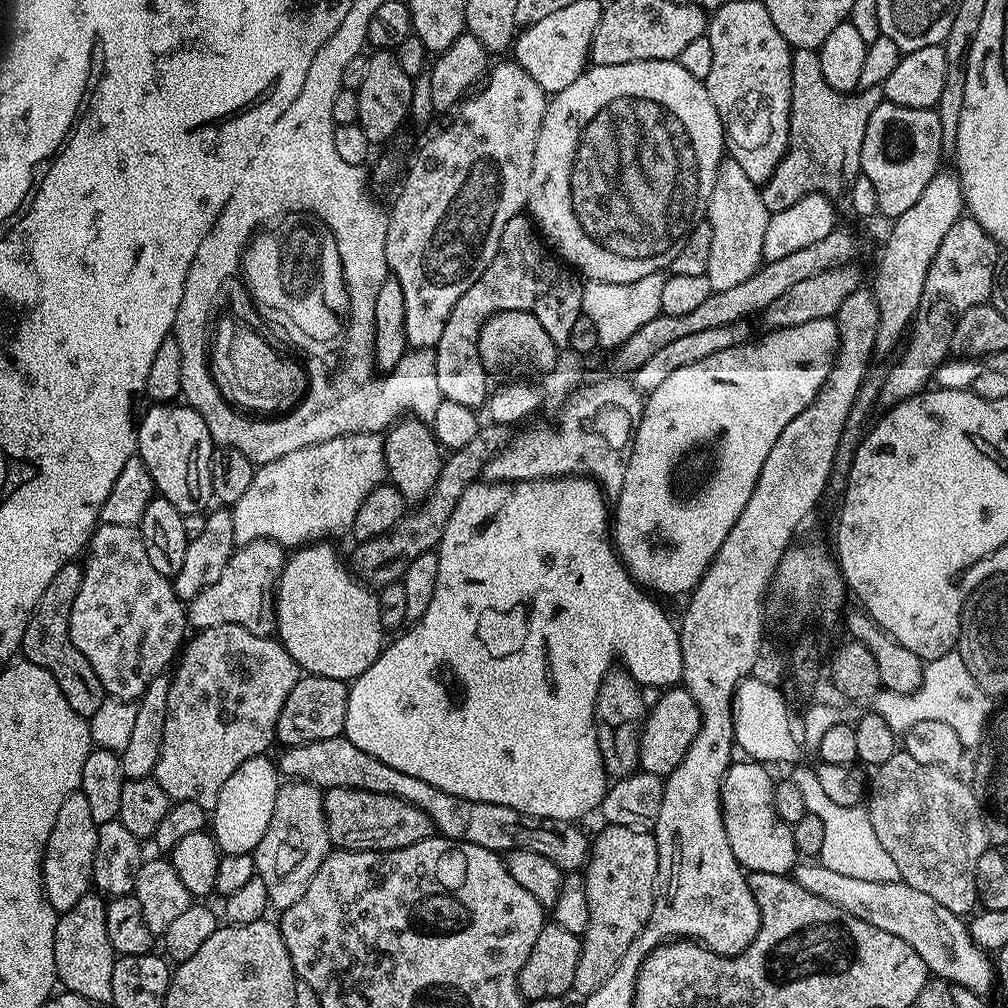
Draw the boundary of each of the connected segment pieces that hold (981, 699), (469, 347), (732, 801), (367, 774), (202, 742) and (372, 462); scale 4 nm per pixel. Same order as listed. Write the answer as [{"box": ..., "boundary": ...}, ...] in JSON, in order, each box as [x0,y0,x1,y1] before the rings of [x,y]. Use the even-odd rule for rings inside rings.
[{"box":[874,650,990,750],"boundary":[[[953,650],[942,654],[942,658],[929,660],[924,665],[924,681],[919,691],[910,696],[903,696],[897,692],[881,691],[875,697],[874,708],[881,716],[890,722],[890,726],[903,730],[911,726],[912,722],[933,720],[946,722],[958,734],[958,742],[966,750],[972,750],[984,738],[984,730],[990,719],[990,697],[979,682],[966,670],[966,662],[962,662],[959,651]]]},{"box":[435,252,581,409],"boundary":[[[548,252],[544,255],[544,264],[528,264],[528,276],[504,276],[504,272],[496,272],[492,276],[492,268],[488,266],[480,275],[484,284],[492,280],[492,296],[488,296],[488,288],[484,288],[484,308],[468,308],[468,296],[472,292],[480,292],[480,281],[477,279],[474,285],[458,298],[454,304],[454,310],[447,318],[446,326],[442,332],[442,338],[435,346],[436,364],[435,370],[438,374],[438,386],[441,395],[450,401],[459,402],[477,409],[481,407],[488,398],[490,386],[487,386],[488,373],[480,364],[480,356],[476,352],[476,339],[472,334],[479,334],[484,319],[492,316],[495,312],[509,312],[518,310],[534,314],[538,322],[545,327],[547,334],[557,347],[565,347],[569,340],[569,330],[581,313],[581,287],[566,274],[563,265],[557,257]],[[562,319],[562,324],[558,322]]]},{"box":[720,758,798,876],"boundary":[[[744,758],[732,763],[720,787],[720,809],[730,838],[730,850],[741,868],[748,872],[788,876],[798,863],[798,853],[792,825],[778,818],[774,810],[774,776],[763,763]]]},{"box":[278,736,452,816],"boundary":[[[347,736],[326,738],[322,742],[297,744],[284,750],[278,759],[278,768],[288,778],[301,778],[316,785],[321,790],[329,788],[361,788],[380,794],[402,797],[404,800],[418,805],[424,812],[432,816],[436,812],[436,804],[444,808],[444,804],[452,804],[452,796],[445,792],[437,792],[434,786],[422,782],[418,778],[410,778],[410,774],[402,774],[402,770],[394,770],[394,766],[386,766],[386,762],[378,762],[366,750],[358,750],[354,742]]]},{"box":[154,624,302,810],"boundary":[[[223,624],[213,628],[201,628],[195,635],[196,637],[193,640],[191,637],[183,645],[182,651],[175,661],[174,671],[170,676],[166,730],[162,734],[162,750],[156,763],[154,778],[162,786],[162,790],[166,790],[166,794],[172,801],[194,802],[206,810],[211,810],[215,808],[218,802],[218,794],[222,794],[222,786],[226,786],[226,778],[230,778],[230,774],[234,774],[234,770],[238,770],[238,766],[242,766],[242,762],[246,762],[255,756],[265,755],[269,751],[267,748],[274,744],[276,740],[276,723],[282,714],[282,706],[286,702],[290,690],[294,690],[294,686],[300,681],[302,669],[296,665],[294,658],[284,649],[284,645],[280,643],[279,639],[272,636],[259,636],[237,624]]]},{"box":[232,433,385,548],"boundary":[[[352,433],[261,465],[252,475],[249,489],[232,506],[235,540],[243,546],[252,540],[269,539],[289,548],[303,545],[312,534],[349,531],[362,502],[385,483],[384,436]]]}]

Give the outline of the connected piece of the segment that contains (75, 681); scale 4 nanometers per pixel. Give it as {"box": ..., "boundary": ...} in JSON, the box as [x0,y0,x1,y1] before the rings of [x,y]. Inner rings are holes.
{"box":[20,562,106,718],"boundary":[[[73,562],[62,566],[58,574],[54,574],[54,582],[46,586],[38,606],[30,614],[24,637],[20,643],[23,659],[34,666],[42,666],[58,682],[58,690],[66,694],[66,702],[74,710],[74,714],[85,718],[92,717],[102,706],[106,693],[98,674],[94,674],[94,666],[86,662],[86,658],[74,646],[70,638],[70,610],[74,610],[74,598],[78,598],[78,586],[82,582],[82,568]]]}

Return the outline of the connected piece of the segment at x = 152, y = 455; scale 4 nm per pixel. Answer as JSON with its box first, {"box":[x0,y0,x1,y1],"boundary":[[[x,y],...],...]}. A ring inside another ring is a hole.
{"box":[136,402,214,516],"boundary":[[[184,402],[157,404],[149,409],[141,420],[139,417],[136,443],[140,461],[144,463],[146,470],[150,470],[150,478],[154,482],[157,493],[163,499],[169,500],[185,516],[195,512],[204,512],[209,507],[207,504],[213,503],[214,500],[210,482],[210,458],[214,445],[206,422],[202,422],[198,413]]]}

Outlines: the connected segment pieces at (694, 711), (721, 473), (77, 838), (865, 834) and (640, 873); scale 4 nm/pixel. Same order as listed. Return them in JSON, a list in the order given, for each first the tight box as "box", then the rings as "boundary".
[{"box":[638,686,700,778],"boundary":[[[683,686],[669,687],[657,696],[656,705],[647,709],[638,732],[638,764],[643,771],[666,778],[684,761],[686,750],[700,729],[700,710]]]},{"box":[614,319,837,596],"boundary":[[[835,319],[802,322],[789,328],[768,330],[763,334],[765,336],[757,344],[741,342],[734,348],[721,347],[717,350],[718,352],[712,352],[709,356],[702,357],[701,360],[693,359],[690,364],[674,370],[657,389],[647,393],[644,413],[630,447],[625,482],[614,500],[616,502],[616,508],[614,504],[614,547],[624,567],[628,569],[637,585],[643,586],[645,589],[653,588],[653,590],[648,589],[653,593],[661,592],[664,596],[676,596],[679,592],[688,594],[700,583],[704,573],[711,567],[712,560],[719,552],[719,548],[730,534],[731,528],[738,522],[739,515],[750,501],[750,496],[754,493],[754,488],[762,472],[763,462],[766,460],[770,448],[774,446],[774,442],[777,442],[778,436],[782,434],[782,430],[786,429],[790,420],[797,418],[802,410],[814,402],[821,385],[823,370],[832,366],[837,341]]]},{"box":[40,790,98,914],"boundary":[[[79,790],[70,793],[58,810],[58,818],[54,818],[54,830],[50,830],[50,838],[44,847],[44,862],[40,865],[40,877],[44,879],[44,895],[58,914],[70,910],[74,902],[89,895],[93,887],[92,867],[98,842],[97,827],[90,815],[90,805],[86,803],[84,793]]]},{"box":[790,765,900,883],"boundary":[[[795,765],[791,769],[793,772],[790,772],[790,779],[801,791],[808,812],[818,814],[822,819],[823,844],[819,854],[820,862],[843,877],[854,878],[856,881],[895,883],[900,877],[898,868],[894,858],[883,849],[882,842],[879,841],[878,834],[870,823],[867,807],[863,805],[844,807],[835,804],[826,795],[816,770],[812,766],[810,768],[802,765]]]},{"box":[572,824,658,997],"boundary":[[[608,824],[591,841],[586,863],[582,868],[588,925],[580,942],[578,968],[574,970],[572,992],[577,997],[589,996],[618,966],[630,942],[646,926],[656,897],[658,846],[651,831]]]}]

